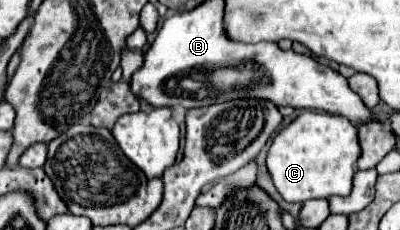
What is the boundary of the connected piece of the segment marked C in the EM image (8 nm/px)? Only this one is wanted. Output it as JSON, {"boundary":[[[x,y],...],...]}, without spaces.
{"boundary":[[[306,110],[276,134],[268,150],[266,166],[272,174],[276,190],[286,202],[330,198],[334,194],[348,196],[352,192],[352,176],[356,172],[360,152],[358,128],[348,118]]]}

